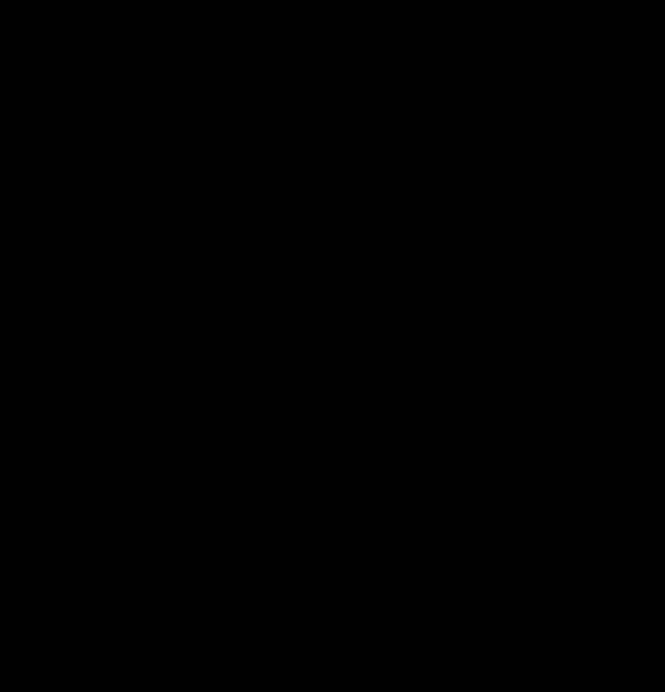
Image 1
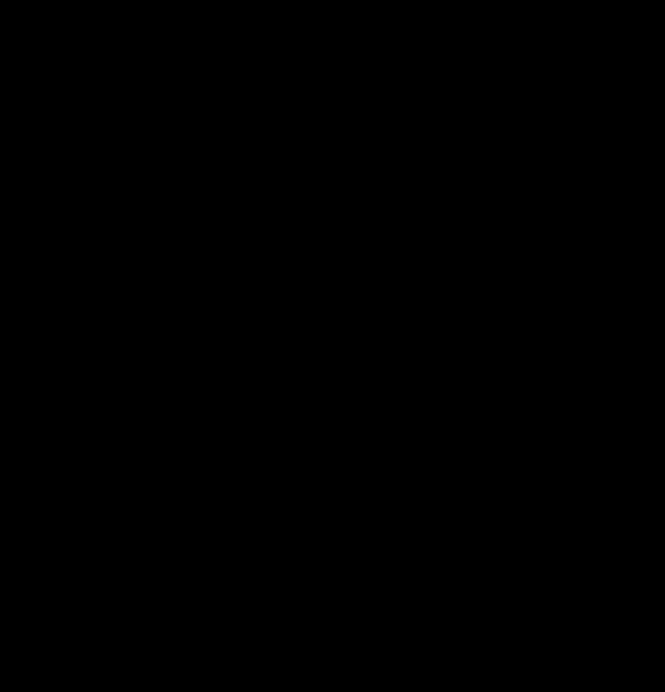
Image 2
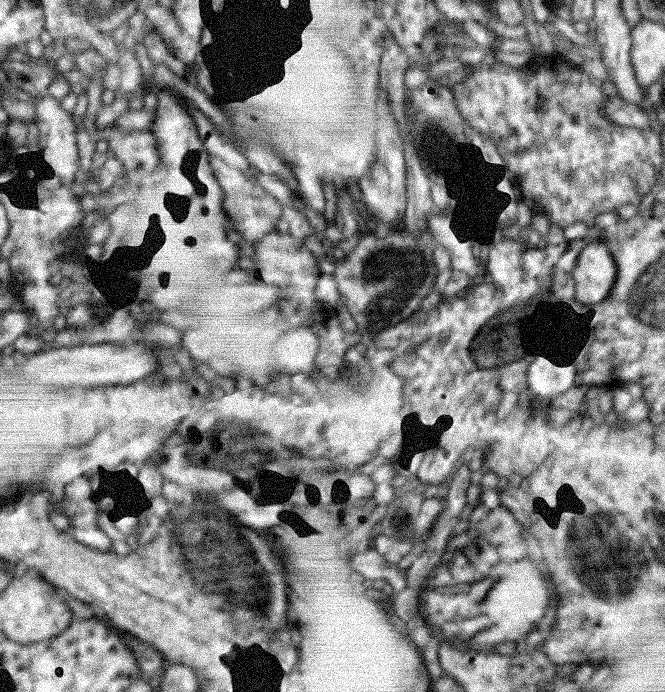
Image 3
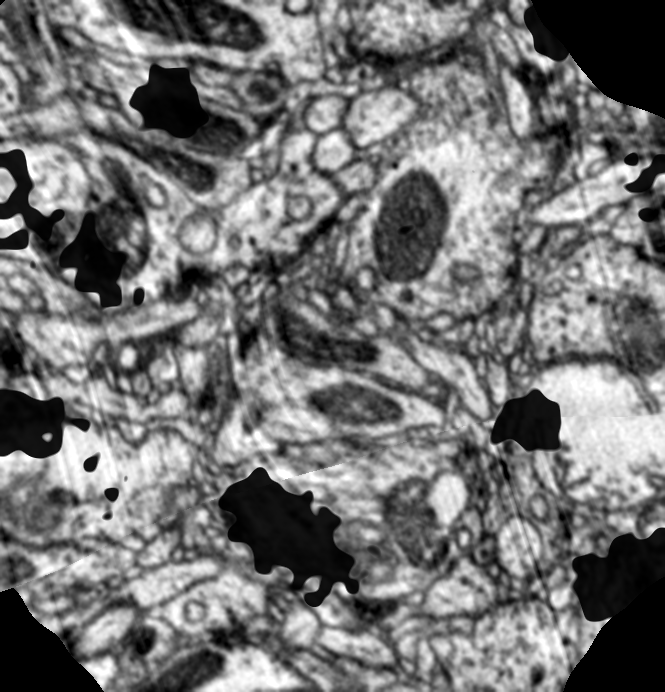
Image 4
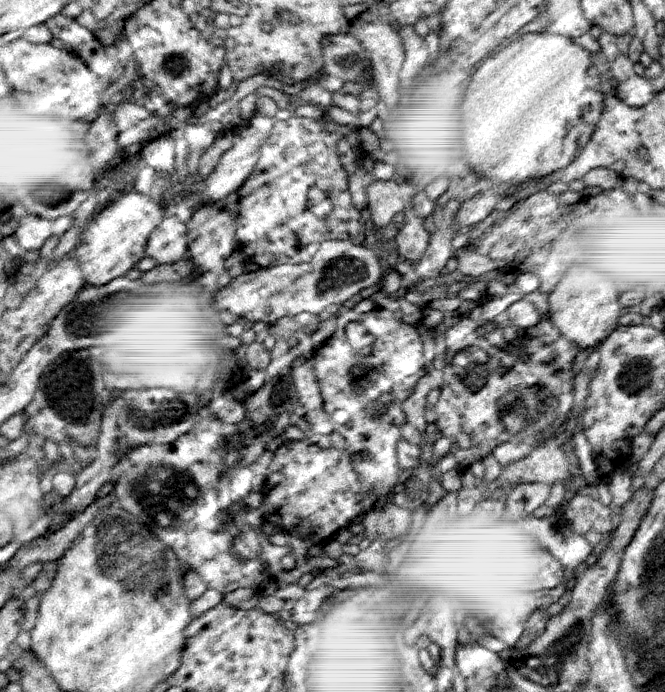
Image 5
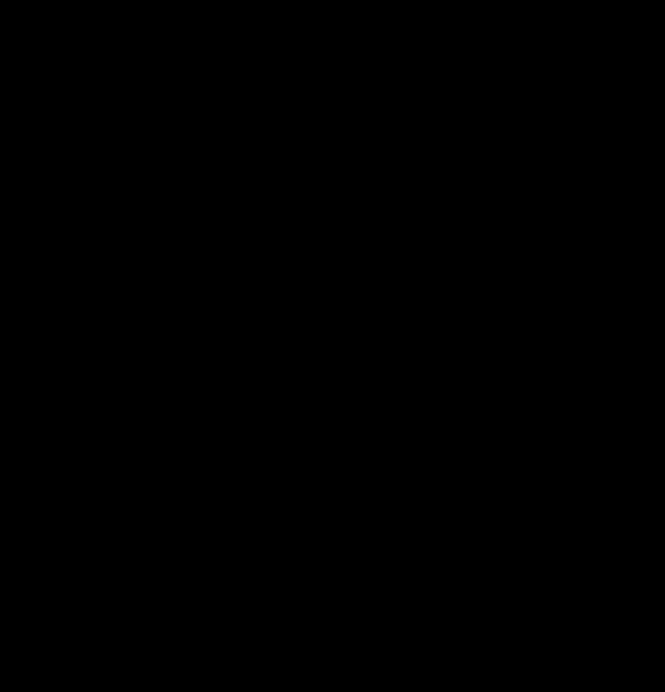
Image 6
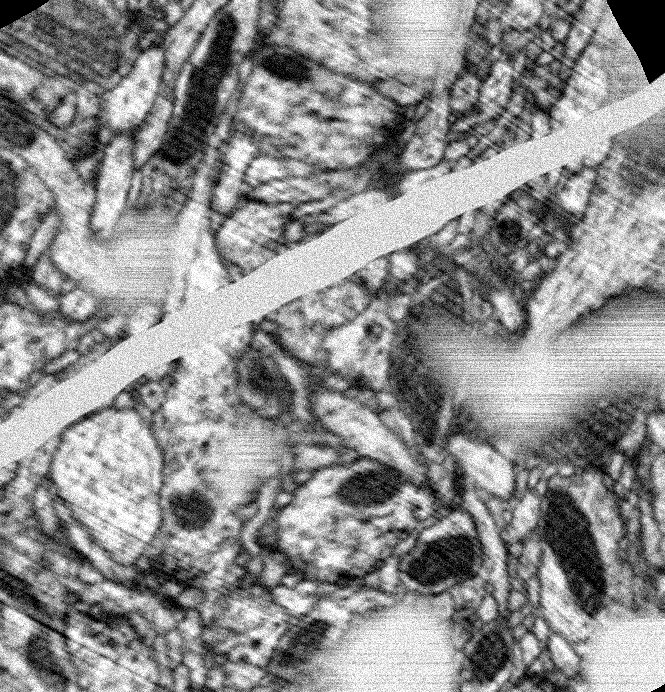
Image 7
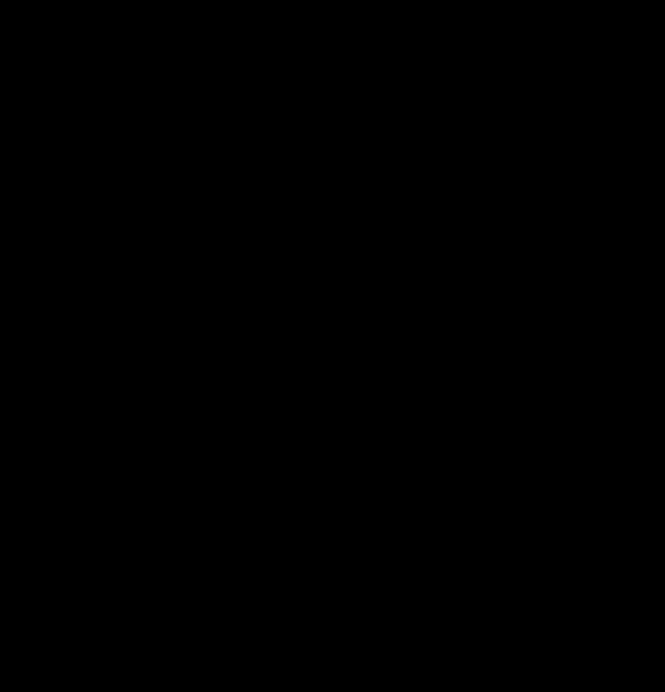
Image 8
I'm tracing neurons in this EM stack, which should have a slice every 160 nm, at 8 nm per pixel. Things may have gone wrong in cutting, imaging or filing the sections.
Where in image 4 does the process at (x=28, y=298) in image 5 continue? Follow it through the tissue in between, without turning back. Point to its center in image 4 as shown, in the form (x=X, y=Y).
(x=326, y=114)

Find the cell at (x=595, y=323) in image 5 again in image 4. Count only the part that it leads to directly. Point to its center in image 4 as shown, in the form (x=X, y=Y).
(x=519, y=545)

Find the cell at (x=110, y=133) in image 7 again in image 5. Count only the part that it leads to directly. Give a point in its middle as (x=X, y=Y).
(x=111, y=248)

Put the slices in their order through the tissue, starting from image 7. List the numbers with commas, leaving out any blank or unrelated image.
7, 3, 4, 5

